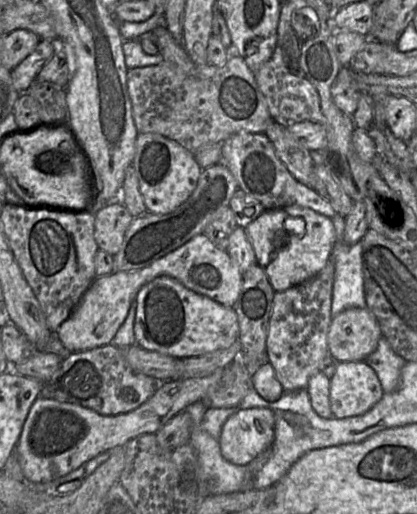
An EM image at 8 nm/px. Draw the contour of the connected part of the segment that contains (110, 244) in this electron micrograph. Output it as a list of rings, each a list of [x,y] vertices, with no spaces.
[[[121,201],[100,205],[95,212],[94,238],[100,250],[114,256],[134,217]]]

